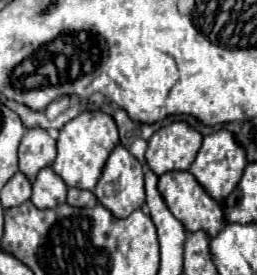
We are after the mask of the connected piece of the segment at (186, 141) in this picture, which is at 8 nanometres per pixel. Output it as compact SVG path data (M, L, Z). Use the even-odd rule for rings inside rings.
M171 122L161 126L149 140L147 164L157 176L167 170L187 170L201 148L203 136L187 122Z

